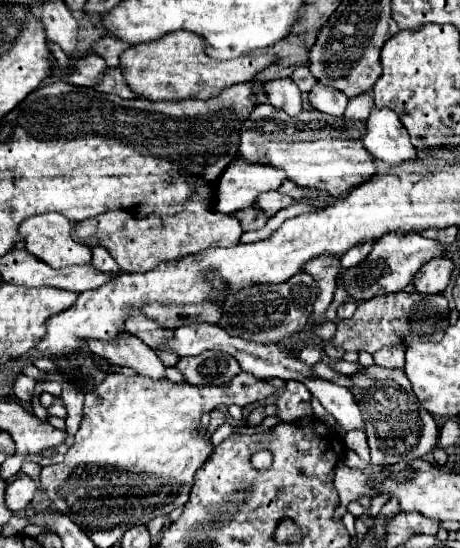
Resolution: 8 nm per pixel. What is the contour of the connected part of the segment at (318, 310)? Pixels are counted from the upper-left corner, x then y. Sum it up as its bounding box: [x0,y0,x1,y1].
[303,256,341,322]

